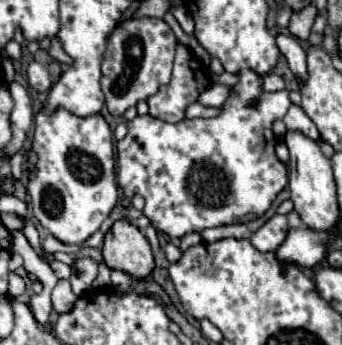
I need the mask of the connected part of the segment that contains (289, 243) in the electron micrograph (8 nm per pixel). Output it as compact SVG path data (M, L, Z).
M291 229L285 243L277 249L277 259L289 265L315 267L323 259L323 233L311 229Z

